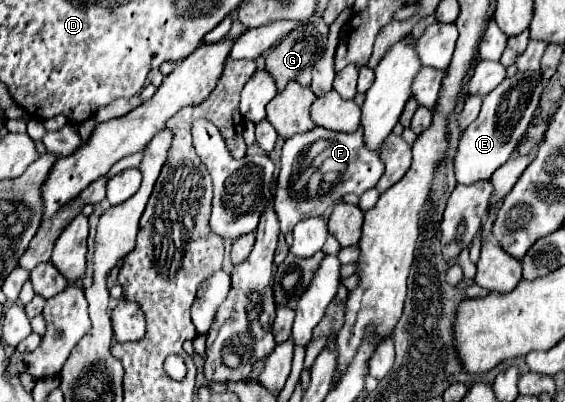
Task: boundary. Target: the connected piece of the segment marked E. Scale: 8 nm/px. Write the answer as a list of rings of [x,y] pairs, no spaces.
[[[518,71],[484,97],[482,111],[478,119],[464,129],[454,157],[454,173],[460,185],[472,185],[480,179],[490,179],[492,173],[510,159],[532,121],[544,83],[546,81],[542,79],[540,71]]]

